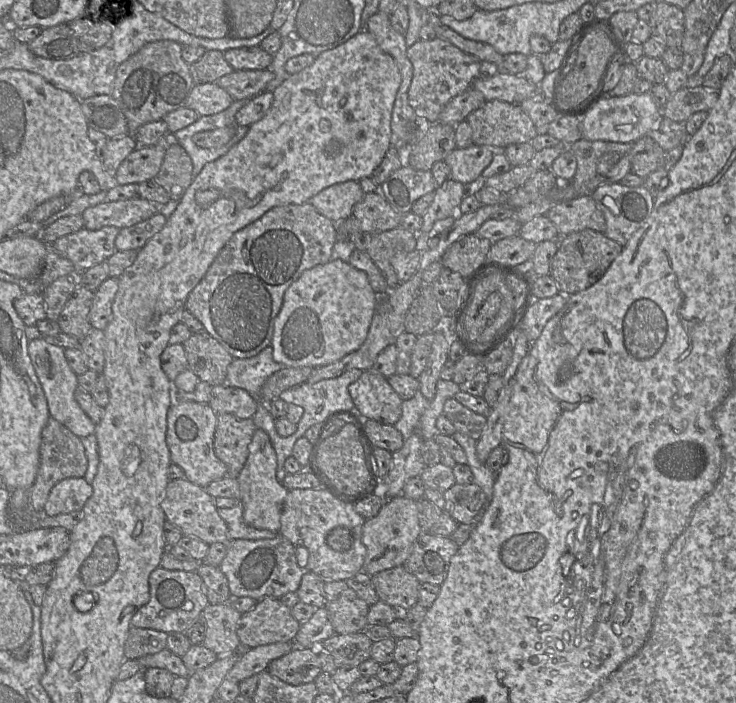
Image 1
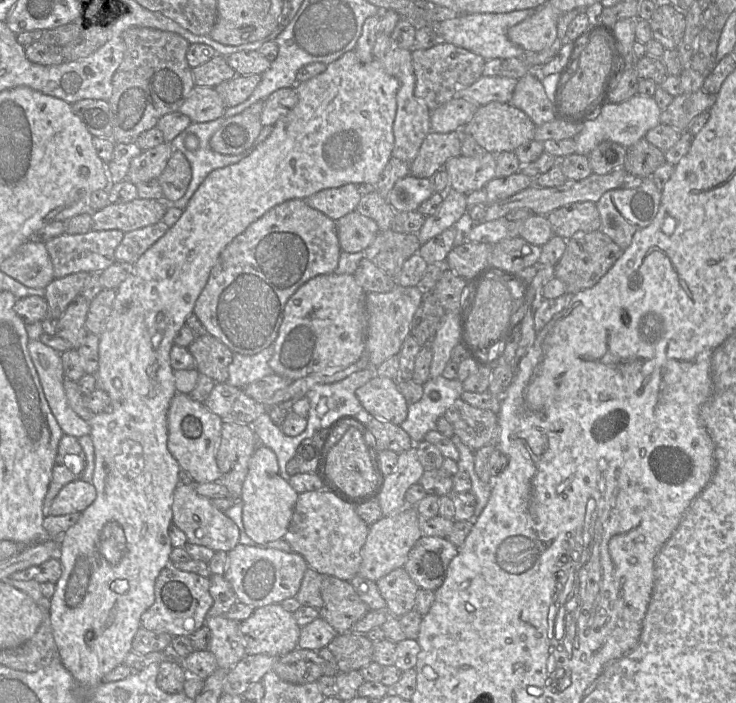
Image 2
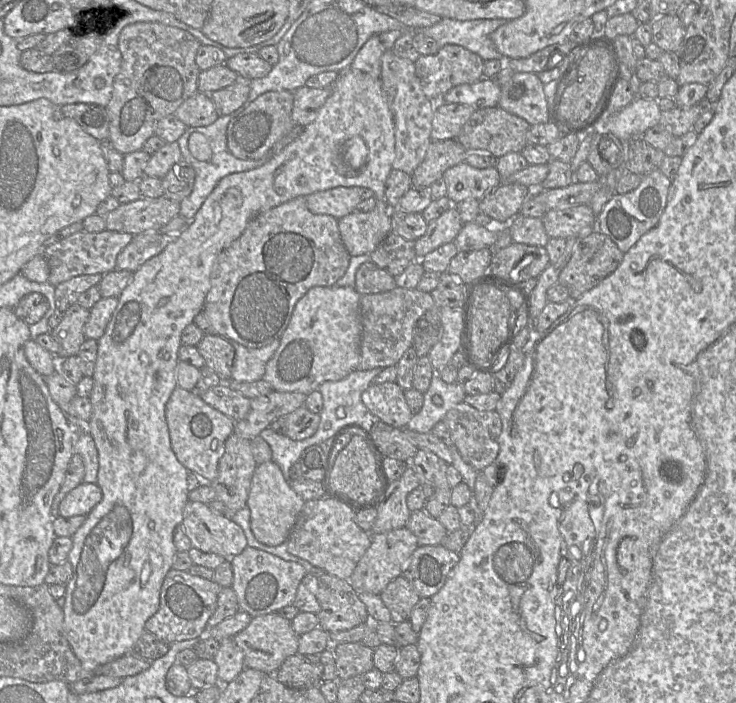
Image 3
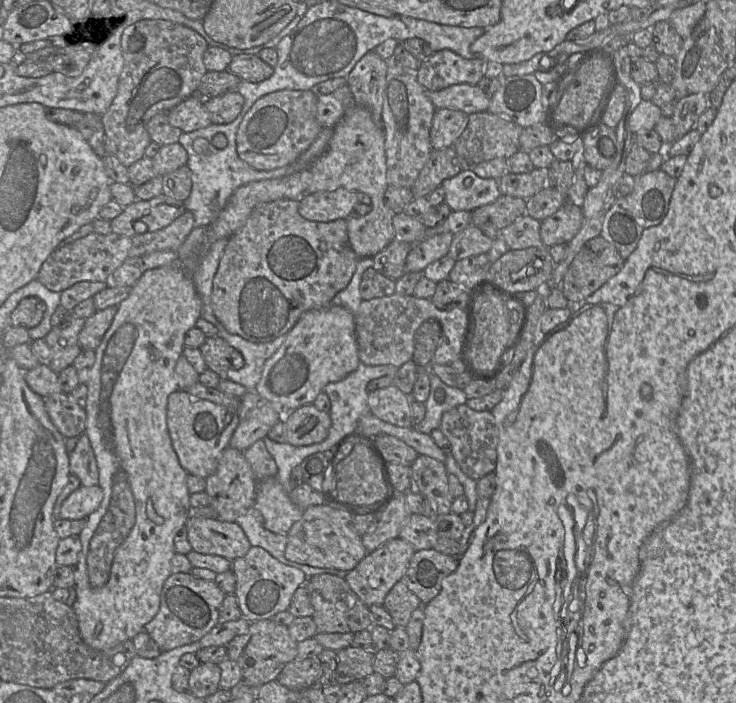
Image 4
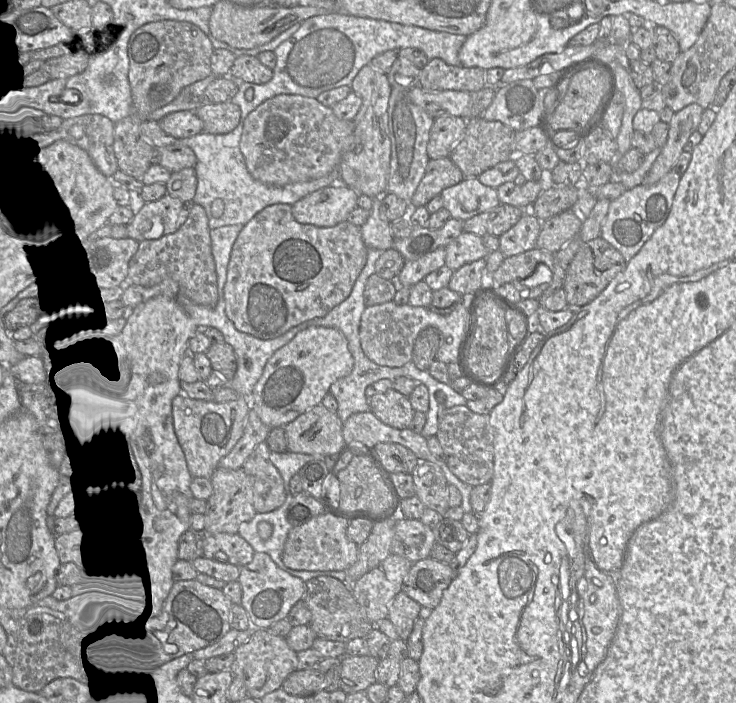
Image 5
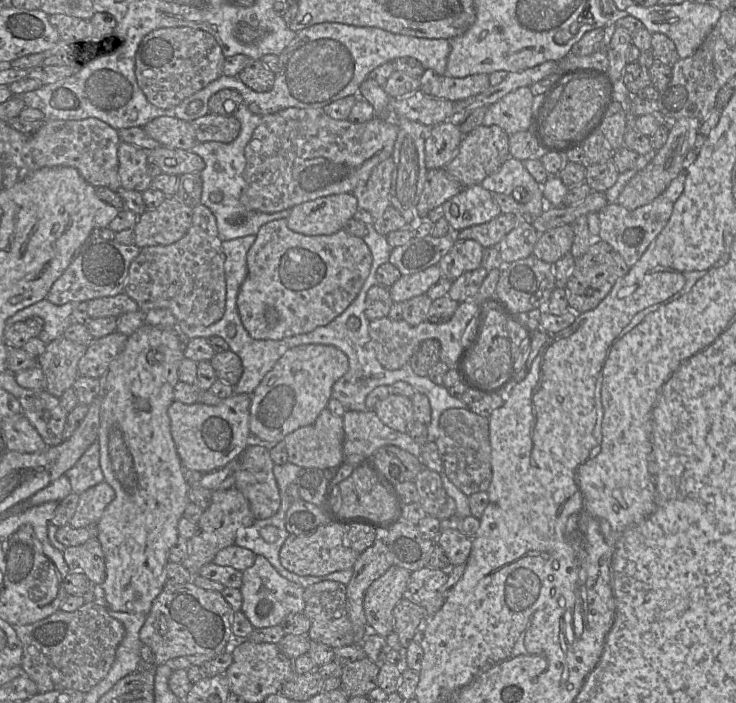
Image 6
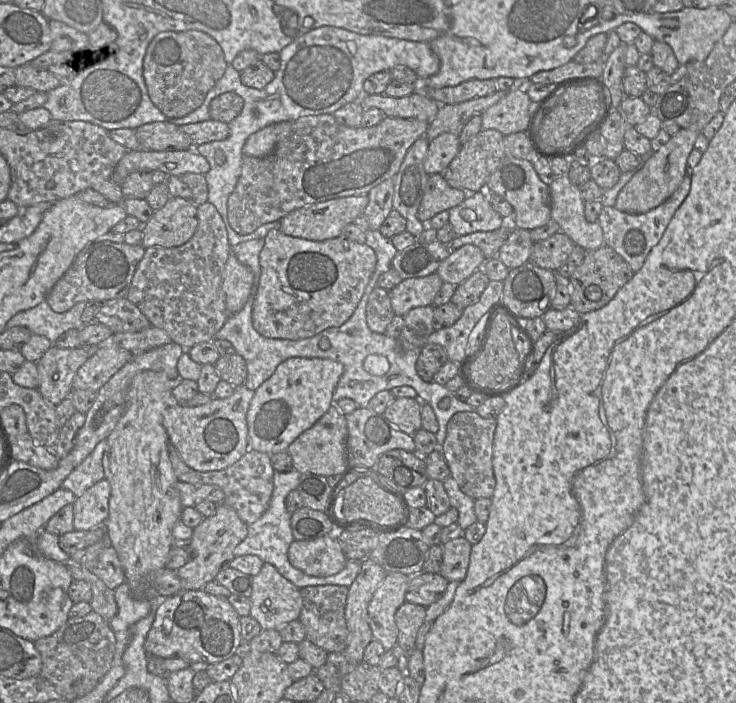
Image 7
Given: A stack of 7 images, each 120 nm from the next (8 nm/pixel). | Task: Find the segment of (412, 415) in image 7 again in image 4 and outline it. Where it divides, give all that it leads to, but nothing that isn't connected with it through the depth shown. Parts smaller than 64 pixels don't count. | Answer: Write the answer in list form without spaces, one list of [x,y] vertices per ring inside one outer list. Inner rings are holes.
[[[395,385],[368,393],[367,403],[375,417],[399,427],[413,427],[411,399]]]

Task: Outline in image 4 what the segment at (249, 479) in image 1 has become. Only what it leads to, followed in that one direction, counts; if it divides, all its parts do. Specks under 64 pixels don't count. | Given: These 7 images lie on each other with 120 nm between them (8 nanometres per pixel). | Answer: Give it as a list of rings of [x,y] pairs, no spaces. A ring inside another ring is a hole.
[[[277,476],[257,482],[254,509],[261,515],[263,525],[268,531],[281,535],[287,535],[290,528],[301,518],[304,512],[291,501]]]

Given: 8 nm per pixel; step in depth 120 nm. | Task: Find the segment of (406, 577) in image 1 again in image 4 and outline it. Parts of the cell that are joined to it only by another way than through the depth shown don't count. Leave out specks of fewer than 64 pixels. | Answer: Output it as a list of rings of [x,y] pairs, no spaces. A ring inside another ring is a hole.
[[[403,580],[398,581],[384,599],[383,606],[391,615],[395,626],[405,627],[412,612],[421,605],[421,600]]]

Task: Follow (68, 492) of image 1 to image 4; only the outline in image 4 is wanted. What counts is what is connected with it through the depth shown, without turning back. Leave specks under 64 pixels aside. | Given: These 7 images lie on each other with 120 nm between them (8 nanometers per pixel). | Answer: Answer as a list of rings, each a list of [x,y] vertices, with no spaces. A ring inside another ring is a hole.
[[[99,485],[80,486],[62,503],[59,518],[68,520],[86,519],[100,505],[103,490]]]

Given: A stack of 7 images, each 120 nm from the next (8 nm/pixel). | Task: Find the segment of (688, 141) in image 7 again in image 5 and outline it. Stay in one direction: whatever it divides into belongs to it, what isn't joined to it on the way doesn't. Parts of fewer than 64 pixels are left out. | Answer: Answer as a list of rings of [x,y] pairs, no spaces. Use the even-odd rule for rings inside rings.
[[[690,104],[674,113],[669,123],[666,143],[644,177],[643,185],[651,186],[656,184],[672,170],[683,152],[688,138],[697,130],[704,110],[698,104]]]

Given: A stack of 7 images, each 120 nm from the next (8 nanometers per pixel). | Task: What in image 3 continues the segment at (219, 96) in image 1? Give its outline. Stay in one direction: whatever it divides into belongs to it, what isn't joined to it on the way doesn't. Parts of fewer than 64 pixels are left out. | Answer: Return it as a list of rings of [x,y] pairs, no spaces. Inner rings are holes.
[[[200,91],[186,99],[173,115],[187,127],[208,126],[219,117],[210,95]]]

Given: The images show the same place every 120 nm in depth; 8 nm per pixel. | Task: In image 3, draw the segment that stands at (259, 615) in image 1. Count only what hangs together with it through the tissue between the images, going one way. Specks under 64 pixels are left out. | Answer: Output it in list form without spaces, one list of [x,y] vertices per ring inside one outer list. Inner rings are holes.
[[[277,612],[252,617],[248,626],[233,640],[243,653],[244,666],[266,675],[274,675],[286,658],[298,652],[299,644],[299,636],[294,632],[291,621]]]

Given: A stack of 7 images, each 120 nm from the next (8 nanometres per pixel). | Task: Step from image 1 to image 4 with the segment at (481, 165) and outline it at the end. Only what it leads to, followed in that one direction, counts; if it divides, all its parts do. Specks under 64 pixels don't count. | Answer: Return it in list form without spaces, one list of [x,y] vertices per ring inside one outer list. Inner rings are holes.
[[[471,169],[442,182],[445,202],[452,211],[473,210],[494,202],[501,194],[499,180],[480,178]]]

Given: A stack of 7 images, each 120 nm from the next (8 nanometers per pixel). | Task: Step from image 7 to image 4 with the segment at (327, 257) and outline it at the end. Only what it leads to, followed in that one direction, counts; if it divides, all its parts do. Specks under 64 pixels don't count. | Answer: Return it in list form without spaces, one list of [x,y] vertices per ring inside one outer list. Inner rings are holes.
[[[275,200],[257,206],[251,212],[245,224],[228,239],[228,243],[220,258],[218,269],[213,278],[211,294],[213,313],[228,333],[238,335],[253,343],[272,342],[278,337],[286,335],[304,312],[313,309],[322,309],[332,304],[335,295],[349,284],[355,272],[356,265],[361,258],[351,248],[347,233],[347,220],[337,219],[329,222],[307,220],[299,214],[298,203],[298,200]]]

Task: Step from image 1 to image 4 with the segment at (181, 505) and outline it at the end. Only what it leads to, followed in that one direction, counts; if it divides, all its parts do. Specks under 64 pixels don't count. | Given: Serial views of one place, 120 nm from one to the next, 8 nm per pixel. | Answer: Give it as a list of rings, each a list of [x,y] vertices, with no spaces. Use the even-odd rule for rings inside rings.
[[[189,517],[185,527],[192,550],[234,561],[247,554],[251,545],[236,522],[217,518]]]

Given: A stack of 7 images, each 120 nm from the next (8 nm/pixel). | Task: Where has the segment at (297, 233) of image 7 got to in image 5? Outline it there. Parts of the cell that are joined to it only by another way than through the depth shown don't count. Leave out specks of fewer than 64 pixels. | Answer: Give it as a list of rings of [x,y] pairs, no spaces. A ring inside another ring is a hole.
[[[338,183],[320,188],[292,205],[294,219],[302,224],[333,227],[347,219],[356,208],[358,194]]]

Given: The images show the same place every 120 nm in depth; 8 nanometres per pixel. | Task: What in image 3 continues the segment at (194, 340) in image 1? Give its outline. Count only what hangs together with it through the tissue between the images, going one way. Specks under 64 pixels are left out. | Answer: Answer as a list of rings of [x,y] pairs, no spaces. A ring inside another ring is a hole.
[[[207,334],[197,344],[197,350],[205,361],[205,367],[220,378],[220,383],[231,378],[235,350],[230,341],[217,334]]]

